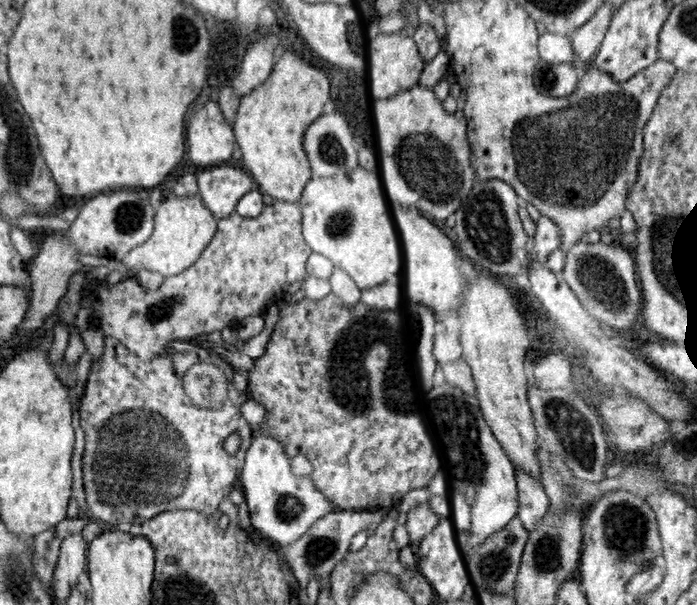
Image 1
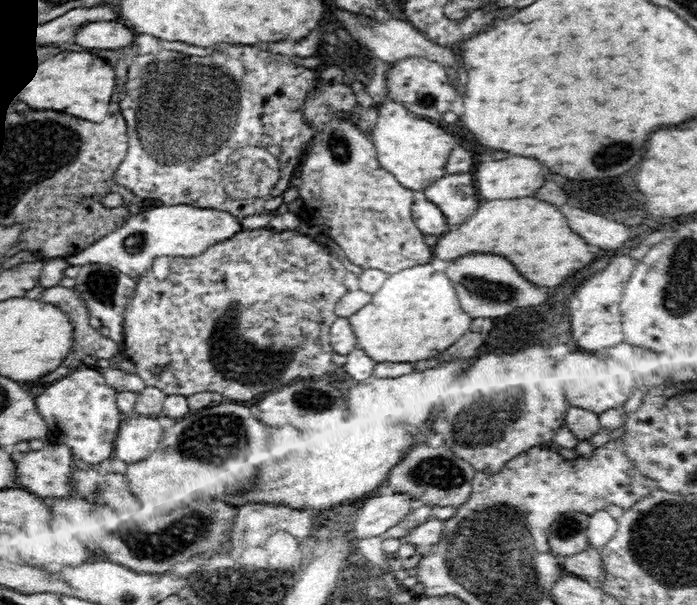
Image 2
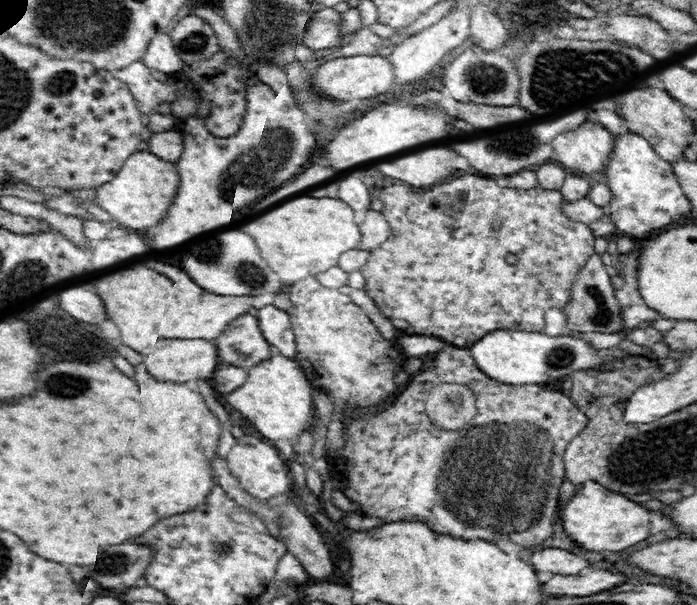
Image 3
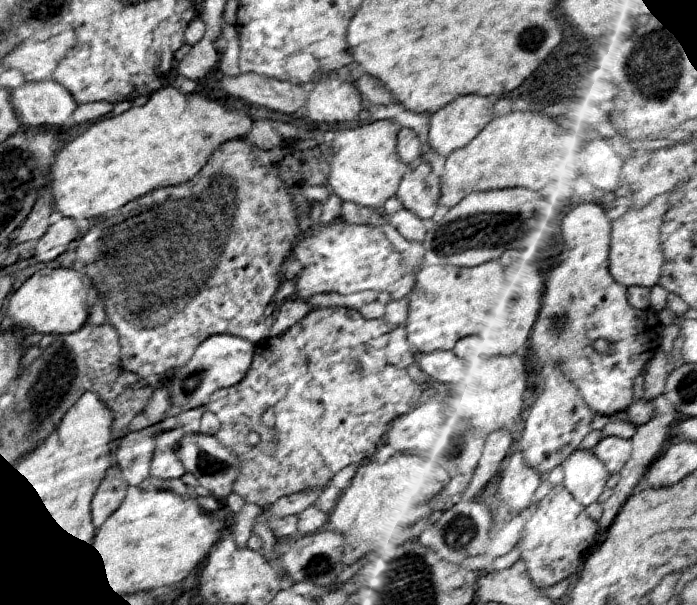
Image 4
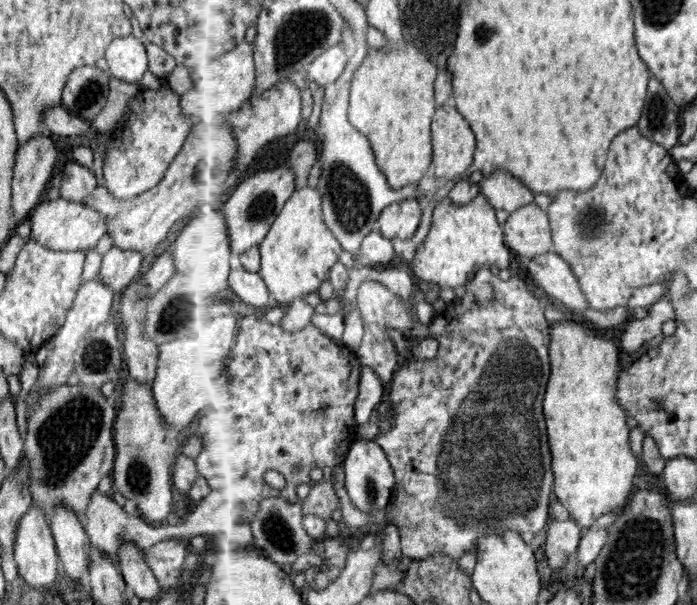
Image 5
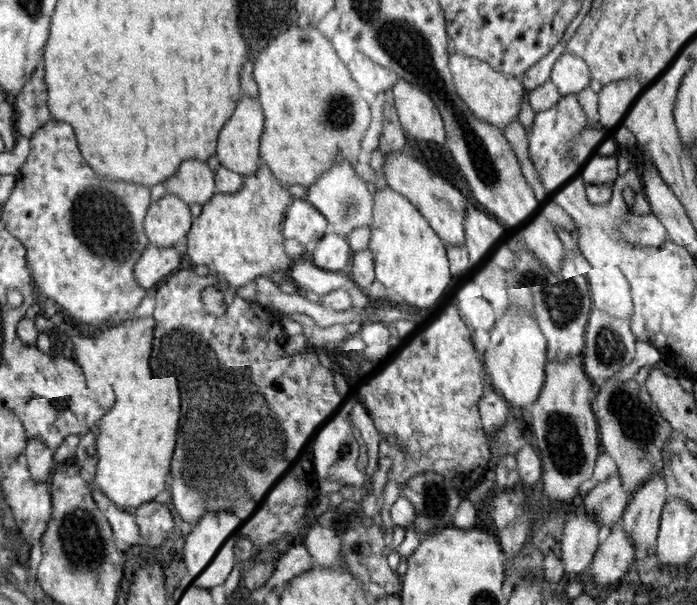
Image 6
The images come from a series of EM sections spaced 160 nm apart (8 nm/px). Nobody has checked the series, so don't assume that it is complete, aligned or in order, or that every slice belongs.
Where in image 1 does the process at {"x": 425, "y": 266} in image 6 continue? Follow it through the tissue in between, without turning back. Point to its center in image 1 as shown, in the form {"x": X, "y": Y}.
{"x": 353, "y": 218}

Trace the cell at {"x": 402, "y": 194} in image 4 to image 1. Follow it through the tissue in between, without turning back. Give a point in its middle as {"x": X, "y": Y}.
{"x": 222, "y": 188}

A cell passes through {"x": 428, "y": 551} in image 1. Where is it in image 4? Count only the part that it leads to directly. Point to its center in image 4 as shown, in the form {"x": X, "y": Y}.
{"x": 232, "y": 575}

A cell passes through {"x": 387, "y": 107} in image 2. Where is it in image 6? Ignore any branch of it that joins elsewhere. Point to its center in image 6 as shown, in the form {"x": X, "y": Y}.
{"x": 240, "y": 235}

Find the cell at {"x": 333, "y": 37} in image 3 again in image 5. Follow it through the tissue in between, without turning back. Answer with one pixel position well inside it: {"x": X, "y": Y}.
{"x": 77, "y": 182}

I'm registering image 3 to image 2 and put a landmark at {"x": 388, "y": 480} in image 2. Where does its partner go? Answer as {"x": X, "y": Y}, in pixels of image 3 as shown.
{"x": 370, "y": 108}

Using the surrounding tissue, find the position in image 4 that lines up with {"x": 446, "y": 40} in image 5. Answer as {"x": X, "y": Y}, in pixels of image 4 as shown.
{"x": 555, "y": 70}

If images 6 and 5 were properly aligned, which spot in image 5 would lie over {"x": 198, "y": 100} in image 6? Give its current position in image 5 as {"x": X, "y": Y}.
{"x": 491, "y": 100}

